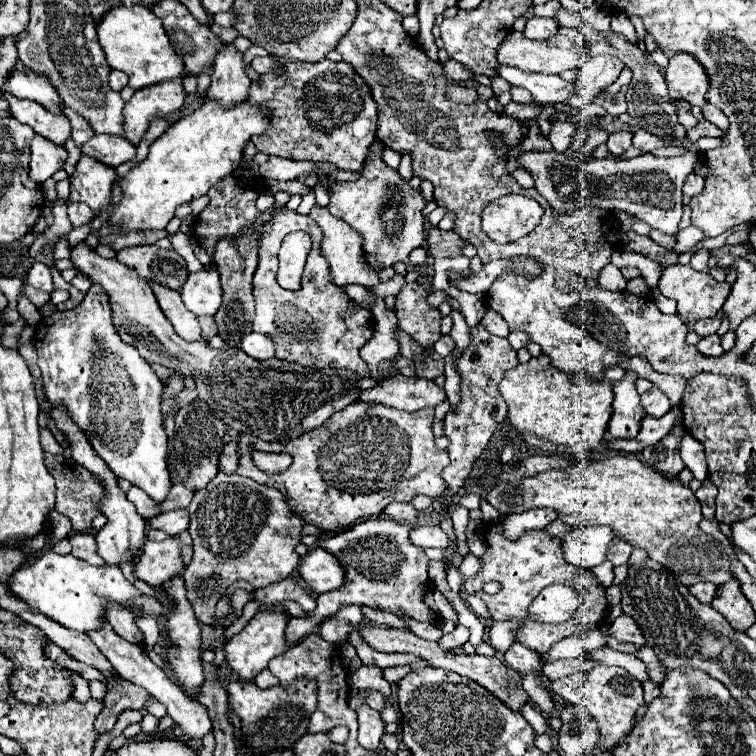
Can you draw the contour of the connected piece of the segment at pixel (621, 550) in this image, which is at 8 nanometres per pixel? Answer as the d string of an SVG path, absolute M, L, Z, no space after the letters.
M613 538L613 542L609 544L609 550L607 550L607 560L609 560L613 566L627 564L631 550L633 550L633 546L631 546L629 542L619 540L619 538Z

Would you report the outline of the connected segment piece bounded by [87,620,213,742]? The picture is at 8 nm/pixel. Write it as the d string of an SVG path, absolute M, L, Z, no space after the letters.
M107 620L101 622L101 628L93 630L93 632L87 632L87 636L91 638L91 642L103 652L103 656L107 660L111 660L113 668L121 674L121 678L145 688L153 698L157 698L161 704L165 704L167 708L167 714L179 724L179 728L183 730L183 736L185 736L185 742L201 742L205 736L209 736L213 732L213 722L205 710L205 706L201 706L195 698L191 698L179 684L171 682L165 672L155 666L151 662L151 658L147 656L147 652L135 644L129 644L125 638L121 638Z

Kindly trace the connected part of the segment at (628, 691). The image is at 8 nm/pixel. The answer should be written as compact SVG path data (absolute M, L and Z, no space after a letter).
M595 666L583 676L585 676L583 680L579 680L579 674L555 680L553 692L569 702L581 704L597 720L599 730L605 736L605 742L601 742L601 750L605 750L615 742L623 740L625 734L631 730L633 716L637 708L643 704L643 688L623 668L617 668L617 666Z

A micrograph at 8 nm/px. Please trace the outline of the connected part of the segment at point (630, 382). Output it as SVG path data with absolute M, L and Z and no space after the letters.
M627 372L621 382L613 384L613 414L607 426L611 438L633 438L641 430L645 410L635 390L635 372Z

